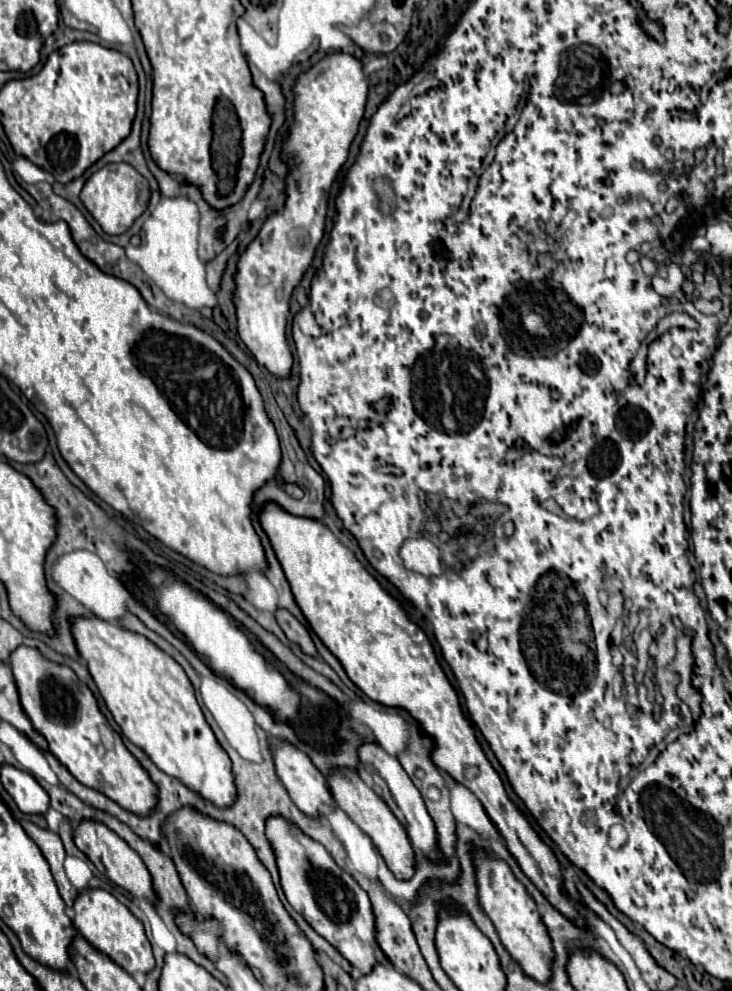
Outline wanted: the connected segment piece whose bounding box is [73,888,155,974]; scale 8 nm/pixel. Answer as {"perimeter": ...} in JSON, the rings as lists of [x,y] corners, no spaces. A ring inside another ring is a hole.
{"perimeter":[[[87,888],[85,894],[79,894],[75,904],[75,928],[85,936],[99,952],[107,954],[115,964],[119,964],[129,974],[133,972],[149,972],[155,966],[155,958],[151,954],[151,944],[145,936],[145,928],[133,912],[123,906],[113,894],[103,888]]]}

